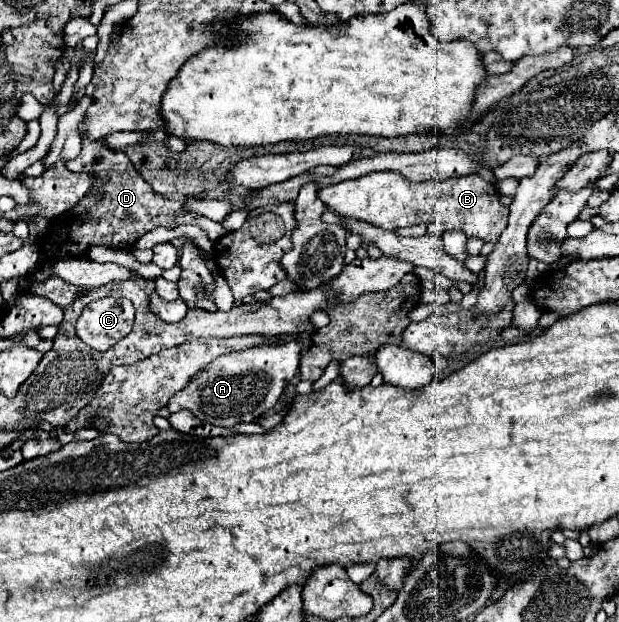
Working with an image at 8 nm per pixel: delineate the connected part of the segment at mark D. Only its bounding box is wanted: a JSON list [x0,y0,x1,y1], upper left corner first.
[42,137,226,259]

